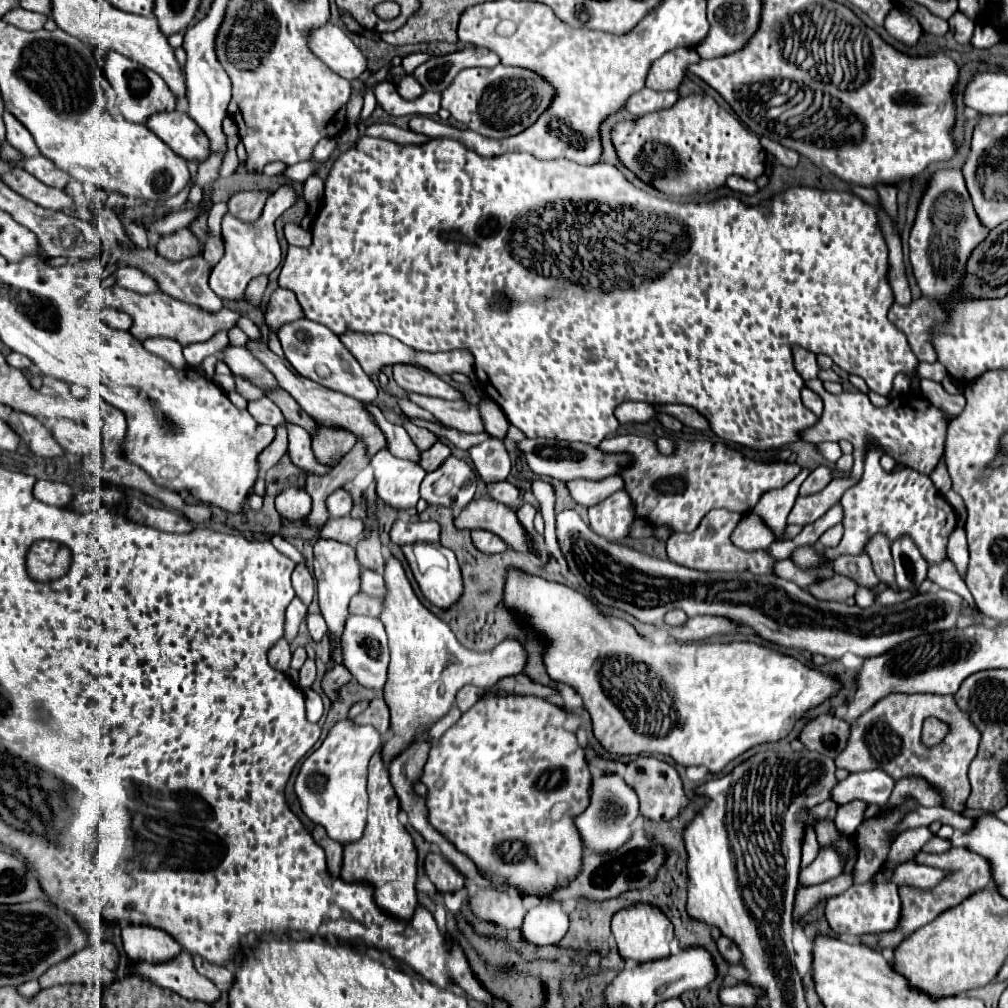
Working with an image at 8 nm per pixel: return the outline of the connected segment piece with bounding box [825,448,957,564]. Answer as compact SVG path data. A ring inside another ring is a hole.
M871 448L867 452L863 478L843 494L841 506L845 510L845 534L841 544L835 550L825 550L825 554L831 560L839 554L863 554L867 542L875 534L885 534L891 542L901 536L909 536L929 564L945 562L947 540L957 526L955 508L943 498L943 494L935 488L929 476L919 474L907 466L895 472L885 472L879 464L879 458L881 452Z

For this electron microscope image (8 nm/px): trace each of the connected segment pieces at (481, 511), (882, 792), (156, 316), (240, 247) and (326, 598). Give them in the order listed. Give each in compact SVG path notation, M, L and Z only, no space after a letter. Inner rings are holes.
M491 498L471 500L467 504L467 508L463 508L457 514L455 526L467 528L467 530L475 530L475 528L491 530L491 532L499 534L499 538L503 538L507 542L507 546L515 548L517 552L527 554L531 558L537 556L527 530L523 528L523 524L517 518L517 512L515 510L511 512L509 506L503 506Z
M865 770L849 774L847 780L841 780L833 794L837 804L845 804L851 800L863 800L867 804L887 804L891 792L895 788L895 780L883 770Z
M119 286L107 288L107 306L121 310L121 312L125 312L133 318L133 326L129 328L129 332L137 340L143 342L151 336L165 336L165 338L177 340L181 346L187 346L187 344L193 344L193 342L205 342L213 334L237 326L237 320L241 318L237 312L233 312L229 308L221 308L219 312L207 312L207 310L201 310L199 306L195 306L195 304L175 300L169 294L163 294L163 292L137 294L137 292L119 288Z
M285 182L277 188L277 192L273 194L271 200L267 200L267 206L261 214L261 218L253 224L245 224L241 220L237 220L235 216L227 214L223 218L223 242L225 242L225 256L221 258L221 262L211 270L211 278L209 278L209 286L211 290L221 298L221 300L241 300L245 286L249 284L251 278L261 276L261 274L271 274L277 266L279 266L279 242L275 236L275 226L273 222L293 204L297 202L297 192L295 188Z
M319 538L313 546L313 566L315 566L315 578L317 578L317 596L319 596L319 606L321 614L327 622L327 628L331 634L335 634L335 662L341 664L339 658L339 632L343 632L345 620L349 616L349 600L351 596L359 590L359 562L355 558L355 550L349 544L337 542L337 540L327 540Z

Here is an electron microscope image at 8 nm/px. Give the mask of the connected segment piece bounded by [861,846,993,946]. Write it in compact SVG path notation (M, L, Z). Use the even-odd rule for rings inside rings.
M953 846L951 850L943 852L943 854L927 854L927 852L919 852L917 858L923 858L923 862L931 864L931 866L939 866L943 870L955 870L955 874L951 878L947 878L947 882L943 882L943 886L937 886L935 890L911 890L911 888L899 888L899 896L901 896L901 918L899 918L899 926L897 930L891 932L883 932L883 934L867 934L861 940L871 946L871 944L879 944L879 946L899 946L899 942L909 936L911 932L919 930L921 926L925 926L927 922L931 922L937 914L941 914L947 908L953 908L955 904L963 902L969 894L983 890L989 886L989 882L993 882L993 868L991 862L975 852L971 852L965 846Z

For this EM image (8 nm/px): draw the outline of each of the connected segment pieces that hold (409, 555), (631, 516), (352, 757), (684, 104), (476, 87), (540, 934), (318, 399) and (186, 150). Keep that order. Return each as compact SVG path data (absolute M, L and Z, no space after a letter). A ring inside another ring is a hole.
M411 544L403 546L403 552L405 552L405 558L407 558L407 562L409 562L411 570L413 570L413 576L417 580L423 596L431 604L435 604L441 610L447 610L455 602L461 600L461 596L463 596L461 568L459 568L459 562L457 562L457 558L455 558L455 554L451 550L443 550L443 554L449 560L449 568L447 568L447 572L439 572L439 574L421 574L419 572Z
M619 490L595 506L589 506L589 524L599 536L623 542L629 538L631 526L635 524L635 504L631 496Z
M349 716L335 722L317 748L301 766L295 780L295 792L299 796L303 812L315 822L325 826L327 834L341 844L355 842L361 838L367 822L367 766L375 750L381 746L379 732L369 724L355 724ZM313 774L325 776L323 792L317 788L307 788L307 780Z
M643 88L627 100L627 112L645 116L613 128L613 144L621 162L643 182L653 184L667 196L683 196L715 190L725 184L729 174L755 180L765 172L767 154L759 144L759 136L747 130L739 118L721 108L711 96L693 94L681 100L677 98L677 92Z
M465 68L443 92L441 106L469 130L487 138L507 138L529 128L551 102L551 86L537 74L519 68Z
M543 900L529 908L523 922L523 936L535 946L557 944L569 928L569 914L557 900Z
M249 340L245 344L245 348L275 376L275 380L279 382L279 386L283 390L287 390L295 400L297 404L315 420L315 422L331 422L335 426L343 426L345 430L351 430L357 438L363 438L363 442L367 442L367 450L369 450L369 456L373 456L377 450L381 450L385 446L385 438L383 438L383 432L371 422L365 406L347 396L347 394L341 394L341 392L335 392L335 390L327 390L325 386L319 386L317 382L311 382L307 380L305 376L301 376L285 358L273 354L265 342L259 342L259 340Z
M173 110L167 114L157 114L151 118L147 128L187 162L203 164L211 154L211 142L207 134L185 112Z

